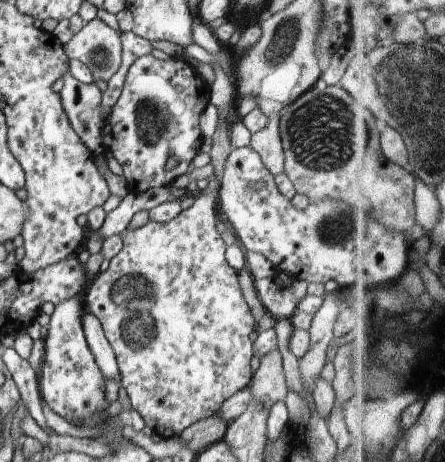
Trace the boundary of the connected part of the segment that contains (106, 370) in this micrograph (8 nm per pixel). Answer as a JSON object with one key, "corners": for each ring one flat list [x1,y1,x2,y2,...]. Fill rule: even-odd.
{"corners":[[85,310,83,316,81,316,81,324,87,346,93,354,99,370,103,372,105,380,121,382,121,373,101,321,92,312]]}

